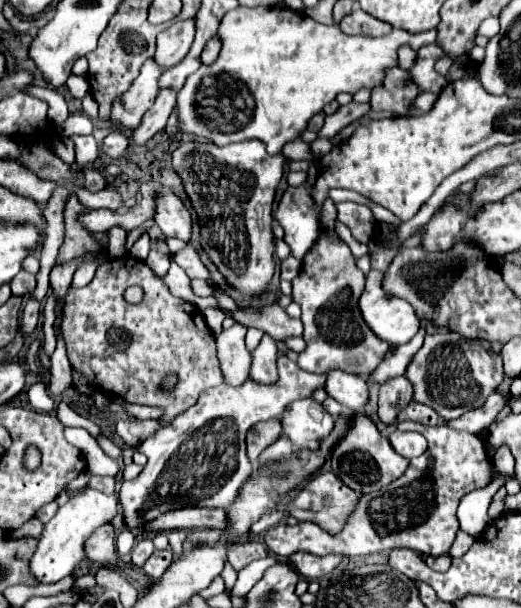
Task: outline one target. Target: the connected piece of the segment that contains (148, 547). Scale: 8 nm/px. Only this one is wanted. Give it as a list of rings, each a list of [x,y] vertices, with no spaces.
[[[150,539],[138,541],[138,545],[134,545],[134,549],[132,549],[132,565],[136,569],[142,569],[142,565],[152,555],[152,551],[154,551],[154,543]]]

